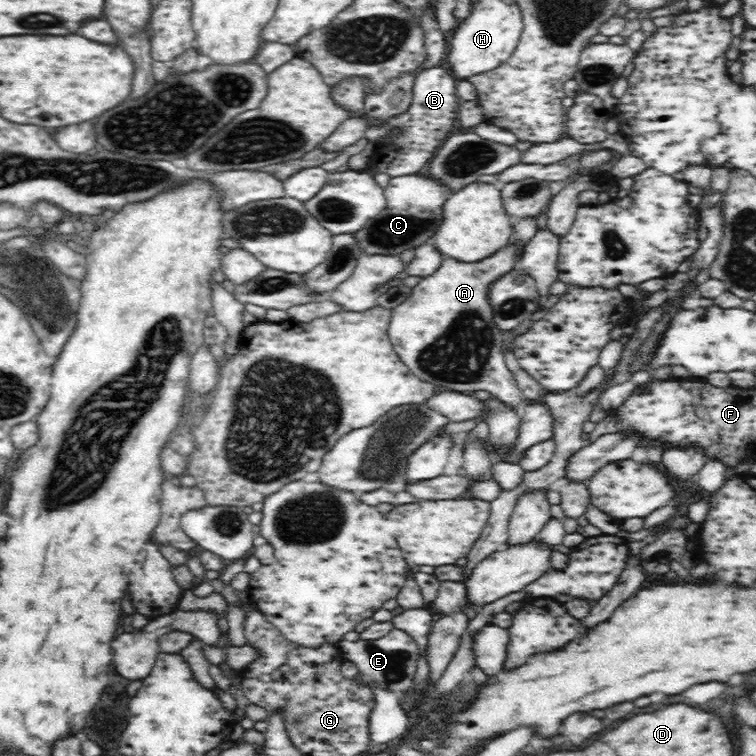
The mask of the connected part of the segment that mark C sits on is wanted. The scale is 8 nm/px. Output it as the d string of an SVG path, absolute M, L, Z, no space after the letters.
M418 172L410 176L392 177L383 192L387 200L386 208L357 233L352 233L356 234L364 254L400 256L407 249L415 249L432 238L432 232L436 232L436 226L440 224L442 204L450 193L447 188Z

